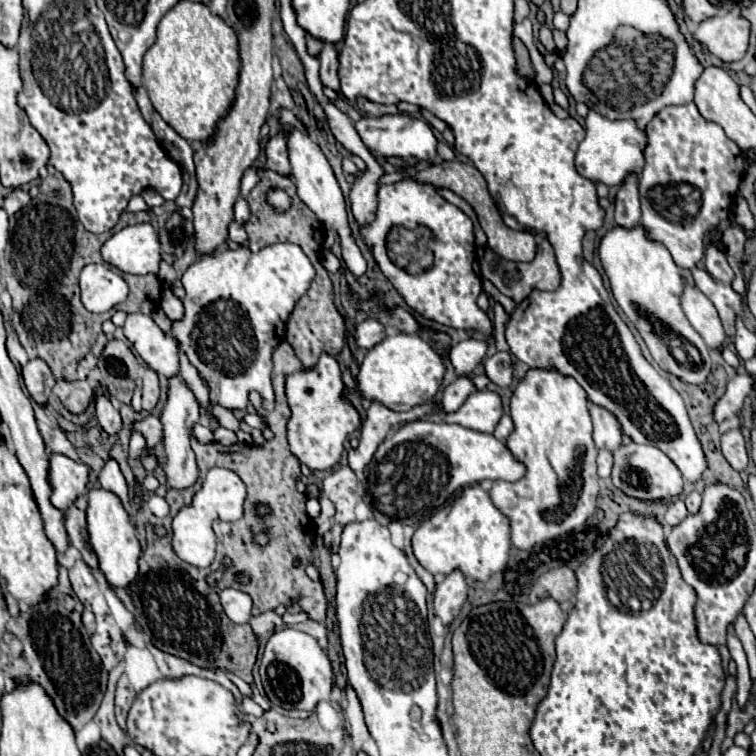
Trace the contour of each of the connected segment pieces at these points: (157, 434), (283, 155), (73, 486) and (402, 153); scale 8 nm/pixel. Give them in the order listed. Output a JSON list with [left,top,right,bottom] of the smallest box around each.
[[134,416,162,450],[264,130,290,176],[48,454,88,512],[356,114,438,162]]

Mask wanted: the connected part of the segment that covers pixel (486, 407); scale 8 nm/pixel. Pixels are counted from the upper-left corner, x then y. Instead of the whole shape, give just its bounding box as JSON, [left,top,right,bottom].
[446,390,502,432]

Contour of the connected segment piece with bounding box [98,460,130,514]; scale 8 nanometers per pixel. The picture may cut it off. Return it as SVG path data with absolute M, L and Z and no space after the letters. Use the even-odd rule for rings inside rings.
M108 460L108 462L104 464L98 480L100 480L102 488L112 490L112 492L116 492L116 494L122 498L122 504L124 504L124 508L126 508L128 514L130 514L128 488L126 488L126 480L124 480L124 476L122 476L122 472L120 472L120 466L118 466L114 460Z

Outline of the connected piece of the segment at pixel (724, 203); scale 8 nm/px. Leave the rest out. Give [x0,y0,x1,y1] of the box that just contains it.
[638,102,746,270]

